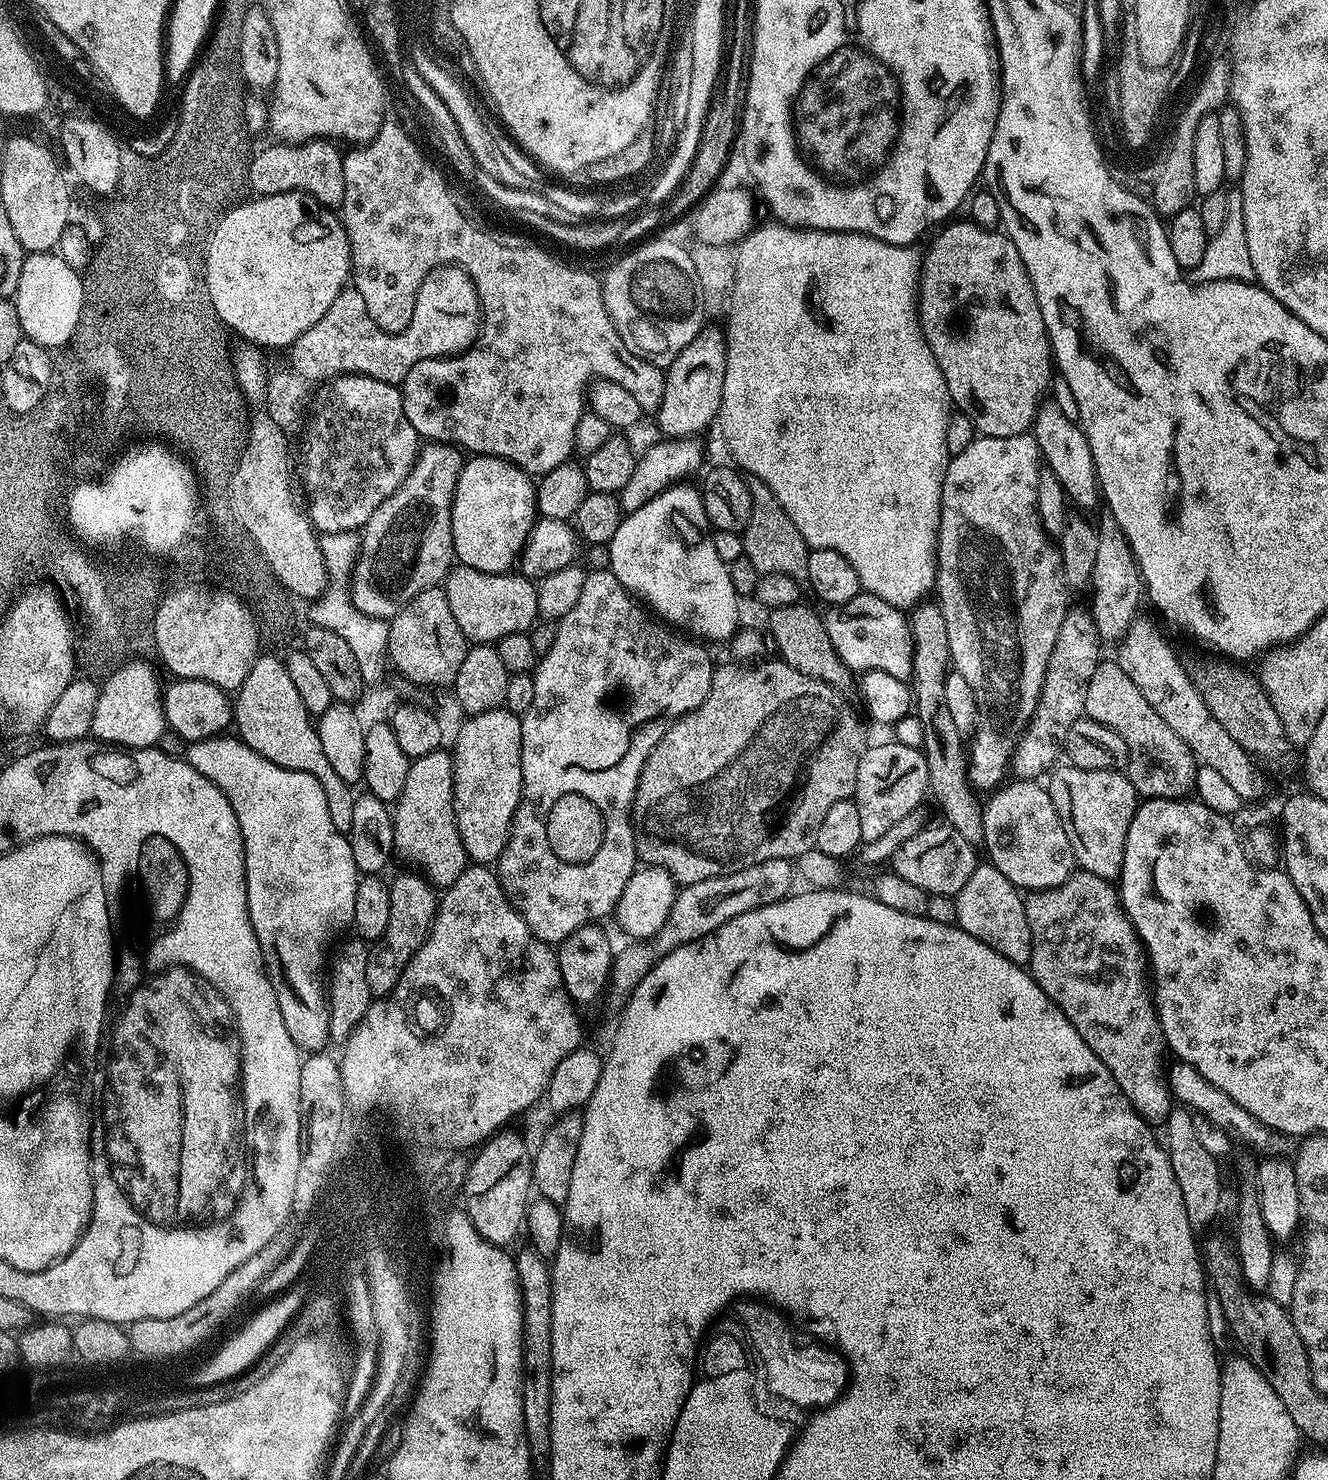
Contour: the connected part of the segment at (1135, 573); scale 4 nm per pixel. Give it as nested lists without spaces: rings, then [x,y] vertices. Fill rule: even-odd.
[[[1107,510],[1101,512],[1102,514],[1100,516],[1100,520],[1098,519],[1098,555],[1094,557],[1094,570],[1092,571],[1092,578],[1090,581],[1090,593],[1092,592],[1092,604],[1090,603],[1090,611],[1092,613],[1092,617],[1094,618],[1094,624],[1096,626],[1096,629],[1098,630],[1101,641],[1108,642],[1108,640],[1112,640],[1112,642],[1118,642],[1121,637],[1124,636],[1126,630],[1132,624],[1132,621],[1137,619],[1139,612],[1136,611],[1138,611],[1140,608],[1140,596],[1142,600],[1142,593],[1145,591],[1145,586],[1140,574],[1140,568],[1136,564],[1136,555],[1132,553],[1132,547],[1130,546],[1130,542],[1126,538],[1126,534],[1118,526],[1118,522],[1114,518],[1114,514],[1112,512],[1109,512]]]

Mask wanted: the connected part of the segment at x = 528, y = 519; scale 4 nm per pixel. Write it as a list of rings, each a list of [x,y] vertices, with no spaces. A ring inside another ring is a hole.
[[[497,456],[465,459],[452,503],[452,550],[459,563],[483,572],[507,573],[519,561],[537,519],[536,484],[520,465]]]

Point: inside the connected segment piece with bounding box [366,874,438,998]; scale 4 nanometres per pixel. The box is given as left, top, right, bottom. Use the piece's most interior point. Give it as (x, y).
(413, 901)

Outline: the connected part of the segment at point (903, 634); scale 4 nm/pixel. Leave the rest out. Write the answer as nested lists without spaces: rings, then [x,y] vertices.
[[[862,590],[850,598],[850,602],[829,607],[822,619],[830,642],[834,642],[834,650],[838,650],[838,658],[842,658],[853,673],[881,672],[905,682],[911,681],[914,662],[912,625],[901,609]]]

